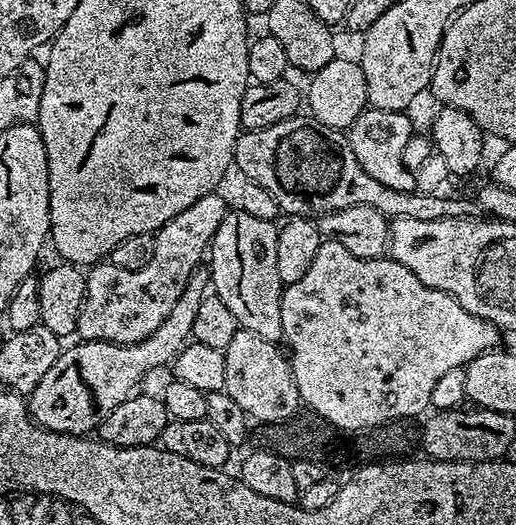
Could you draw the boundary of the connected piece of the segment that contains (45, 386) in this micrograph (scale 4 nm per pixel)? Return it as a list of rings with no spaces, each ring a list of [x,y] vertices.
[[[201,268],[194,272],[186,292],[174,304],[174,312],[162,320],[162,328],[142,342],[119,344],[116,342],[77,341],[77,346],[61,349],[58,360],[38,380],[38,388],[27,395],[28,414],[36,425],[51,434],[88,436],[106,420],[110,412],[137,393],[136,385],[151,370],[175,363],[181,350],[192,337],[198,307],[210,290],[210,274]]]

